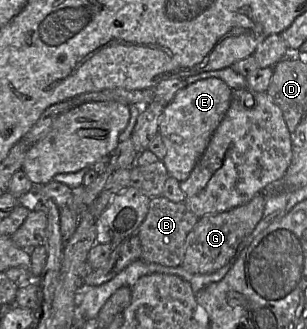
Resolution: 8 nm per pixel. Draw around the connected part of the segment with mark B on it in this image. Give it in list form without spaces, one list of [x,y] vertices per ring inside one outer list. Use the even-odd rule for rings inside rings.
[[[162,195],[150,198],[148,213],[136,232],[142,247],[139,260],[170,267],[180,266],[185,256],[187,235],[198,219],[184,202],[172,202]]]

